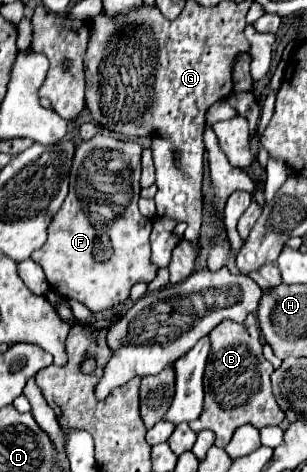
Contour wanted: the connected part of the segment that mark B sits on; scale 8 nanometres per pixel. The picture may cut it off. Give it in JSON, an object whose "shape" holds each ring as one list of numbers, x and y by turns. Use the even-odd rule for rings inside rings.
{"shape":[[249,315,243,323,221,321,211,333,211,359,207,359,207,375,203,377,205,385,205,407,203,413,189,423,189,427,199,433,209,429,217,435,215,445,225,447,233,431,241,425,251,423,261,429,267,425,279,425,285,415,279,409,273,391,271,379,273,365,261,353,261,331,255,315]]}

